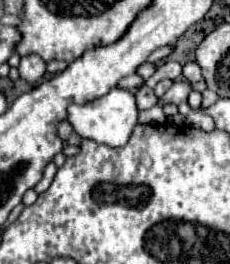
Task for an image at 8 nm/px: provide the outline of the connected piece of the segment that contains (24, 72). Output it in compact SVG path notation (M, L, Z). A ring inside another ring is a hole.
M26 55L20 59L20 65L18 65L18 71L20 71L20 77L28 83L36 83L38 79L42 79L42 75L46 73L46 63L42 57L38 55Z

